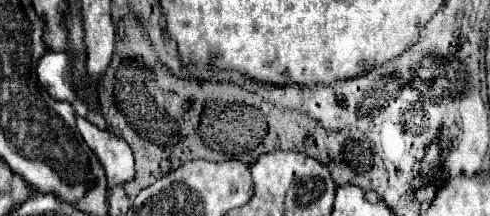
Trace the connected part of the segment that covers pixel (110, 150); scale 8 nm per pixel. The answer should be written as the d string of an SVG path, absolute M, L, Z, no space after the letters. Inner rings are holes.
M78 116L78 130L84 138L84 142L94 150L98 160L102 162L108 186L124 184L134 178L134 156L130 146L124 140L118 140L116 136L110 136L106 130L90 124L86 118Z

